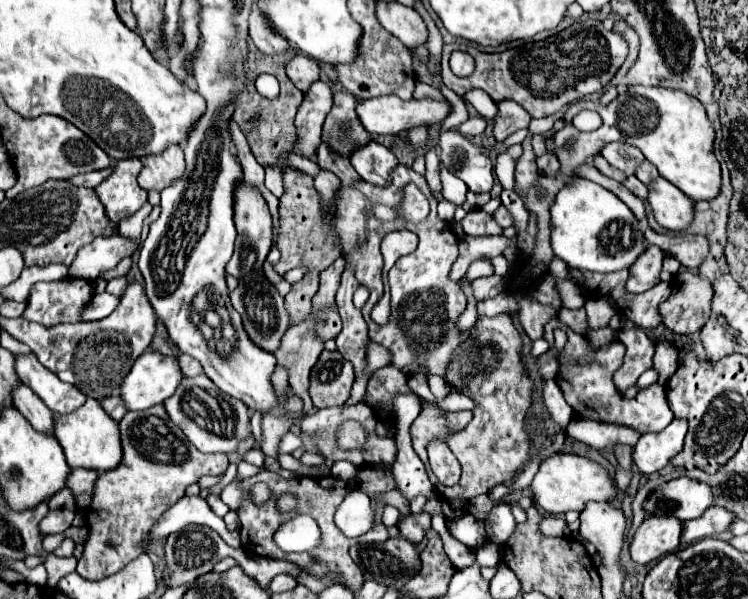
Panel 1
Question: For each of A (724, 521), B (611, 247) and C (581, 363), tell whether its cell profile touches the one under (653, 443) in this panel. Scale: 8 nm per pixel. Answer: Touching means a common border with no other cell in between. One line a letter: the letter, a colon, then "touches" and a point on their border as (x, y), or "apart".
A: apart
B: apart
C: touches (659, 429)

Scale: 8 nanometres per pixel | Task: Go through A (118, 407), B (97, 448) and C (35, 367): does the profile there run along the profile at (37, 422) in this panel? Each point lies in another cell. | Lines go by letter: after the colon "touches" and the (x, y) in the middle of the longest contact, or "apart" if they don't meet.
A: apart
B: touches (53, 426)
C: touches (39, 398)

